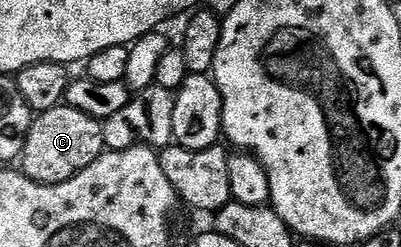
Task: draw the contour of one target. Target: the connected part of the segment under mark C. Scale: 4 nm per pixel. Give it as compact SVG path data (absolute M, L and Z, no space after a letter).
M62 103L50 111L33 116L18 165L30 179L43 185L57 185L66 183L66 179L90 167L90 163L94 163L105 152L103 120Z

